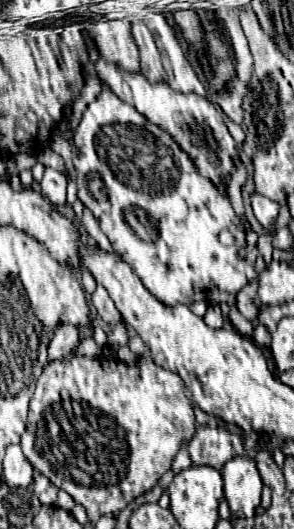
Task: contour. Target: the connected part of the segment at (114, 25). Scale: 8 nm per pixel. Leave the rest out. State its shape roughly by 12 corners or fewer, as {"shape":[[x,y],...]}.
{"shape":[[128,20],[94,22],[100,56],[126,72],[140,72]]}

